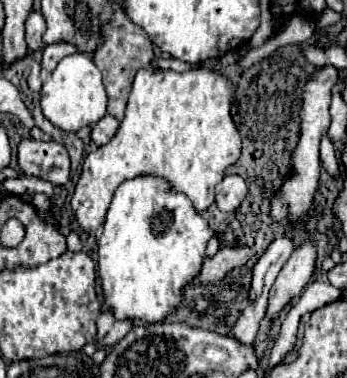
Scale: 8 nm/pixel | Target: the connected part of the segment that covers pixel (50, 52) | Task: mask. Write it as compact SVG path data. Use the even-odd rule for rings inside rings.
M57 42L57 44L49 44L45 46L43 50L43 60L41 60L41 68L53 72L55 66L59 64L61 58L69 56L69 54L75 54L77 48L73 44L67 44L67 42Z

